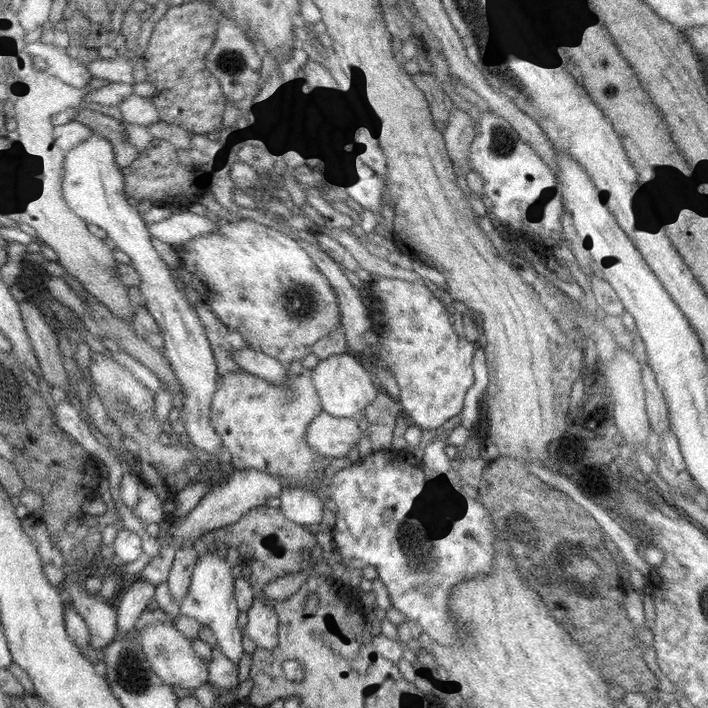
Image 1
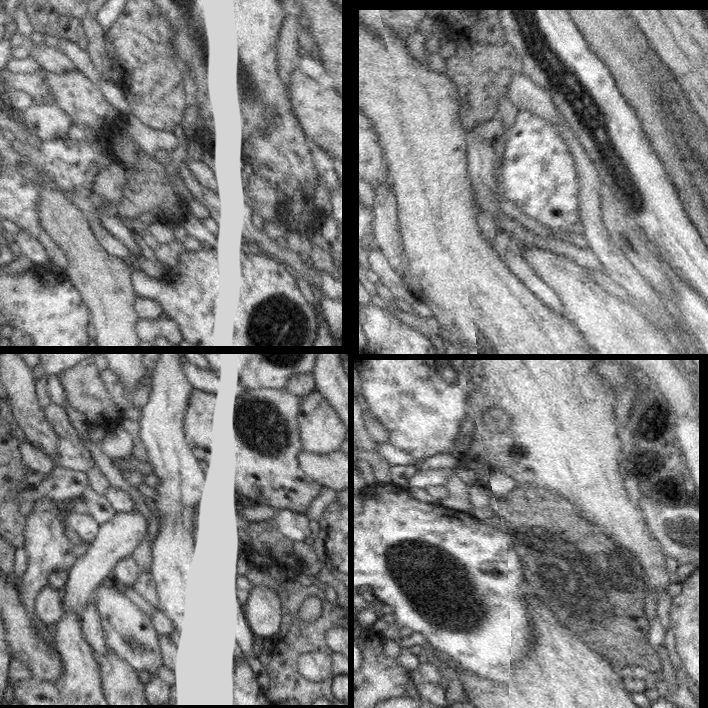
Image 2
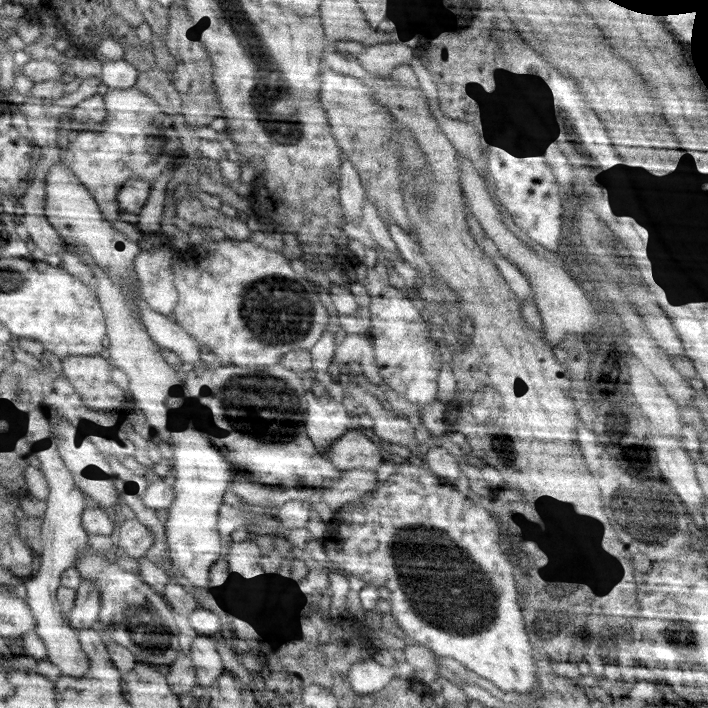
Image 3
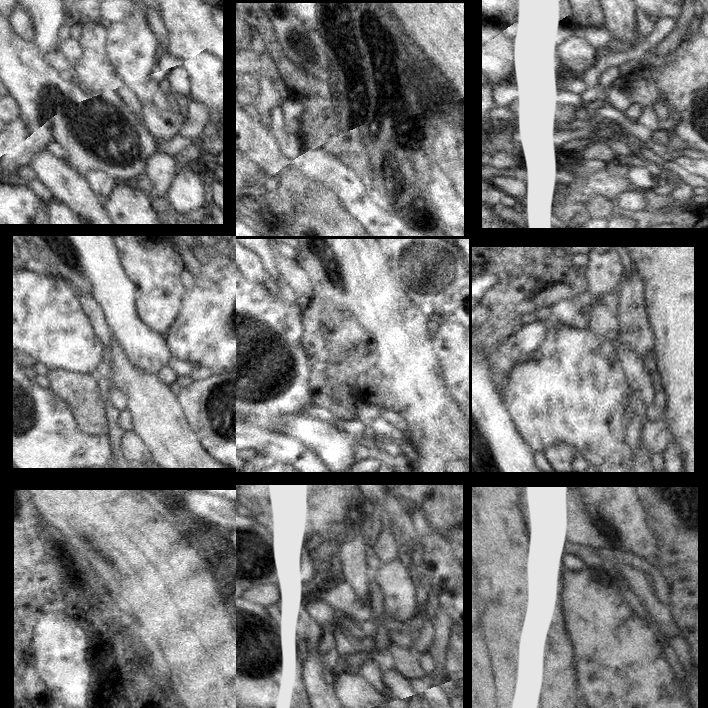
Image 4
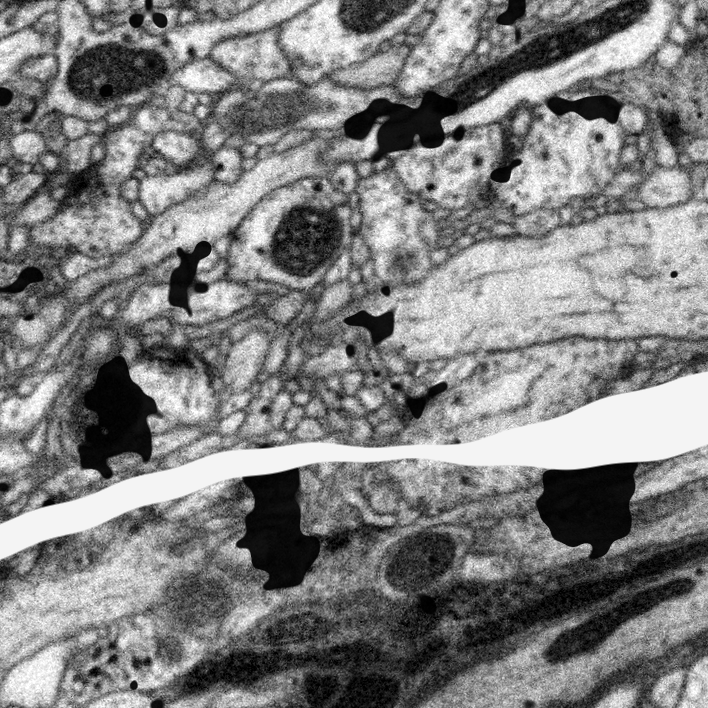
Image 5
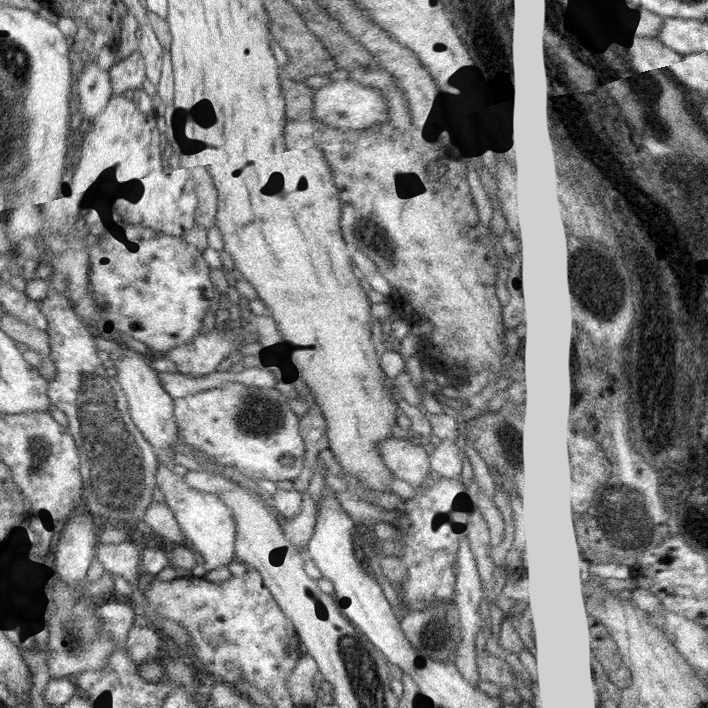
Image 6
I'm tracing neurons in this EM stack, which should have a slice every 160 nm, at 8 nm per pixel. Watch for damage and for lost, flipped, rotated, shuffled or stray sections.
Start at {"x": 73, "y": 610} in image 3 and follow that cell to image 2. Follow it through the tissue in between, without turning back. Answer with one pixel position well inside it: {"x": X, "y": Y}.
{"x": 117, "y": 539}

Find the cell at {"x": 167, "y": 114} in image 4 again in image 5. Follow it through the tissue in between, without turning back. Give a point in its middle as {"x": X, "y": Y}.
{"x": 77, "y": 153}

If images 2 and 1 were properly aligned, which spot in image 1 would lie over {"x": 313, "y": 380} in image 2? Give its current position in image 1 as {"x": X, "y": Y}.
{"x": 338, "y": 346}

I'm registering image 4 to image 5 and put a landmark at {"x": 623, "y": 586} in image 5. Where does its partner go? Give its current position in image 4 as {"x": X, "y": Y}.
{"x": 76, "y": 555}

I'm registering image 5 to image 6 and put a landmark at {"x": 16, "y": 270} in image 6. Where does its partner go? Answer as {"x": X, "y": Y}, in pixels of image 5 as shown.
{"x": 479, "y": 45}

